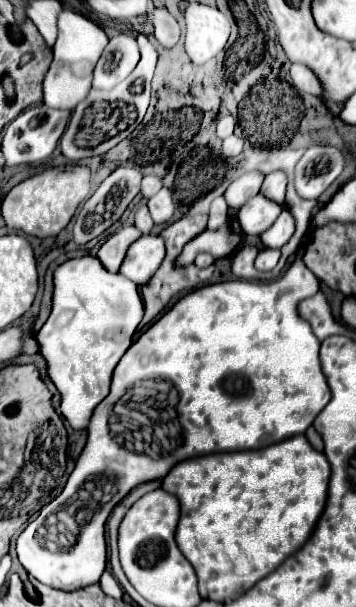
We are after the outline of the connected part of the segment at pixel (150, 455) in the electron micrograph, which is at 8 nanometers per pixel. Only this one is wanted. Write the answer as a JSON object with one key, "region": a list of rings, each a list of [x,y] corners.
{"region":[[[299,249],[295,263],[289,267],[289,273],[279,277],[277,281],[271,283],[251,283],[251,281],[229,281],[229,283],[215,283],[215,285],[205,285],[201,289],[195,289],[193,293],[185,295],[183,299],[179,299],[165,315],[161,315],[159,321],[155,321],[129,349],[127,353],[121,357],[119,365],[115,367],[115,373],[111,380],[111,395],[105,397],[93,411],[93,417],[89,421],[89,437],[87,437],[87,445],[83,449],[83,453],[79,455],[73,473],[69,475],[69,481],[65,485],[65,489],[61,491],[61,495],[47,503],[41,511],[39,517],[27,525],[27,529],[19,535],[17,539],[17,555],[21,565],[27,569],[29,575],[33,575],[37,581],[55,587],[55,589],[63,589],[63,591],[75,591],[87,585],[93,585],[99,581],[99,577],[105,571],[107,565],[107,543],[105,543],[105,523],[111,515],[111,511],[141,483],[147,481],[155,481],[155,479],[163,479],[177,463],[193,459],[193,457],[201,457],[201,455],[211,455],[211,453],[231,453],[231,451],[249,451],[249,449],[263,449],[269,447],[273,443],[285,441],[293,435],[301,435],[307,431],[307,427],[313,423],[313,419],[319,415],[319,411],[331,401],[331,389],[327,385],[327,379],[321,371],[321,363],[319,363],[319,347],[321,341],[315,337],[309,321],[305,321],[299,313],[297,313],[297,303],[305,297],[315,295],[319,291],[319,279],[303,265],[301,261],[303,249]]]}

